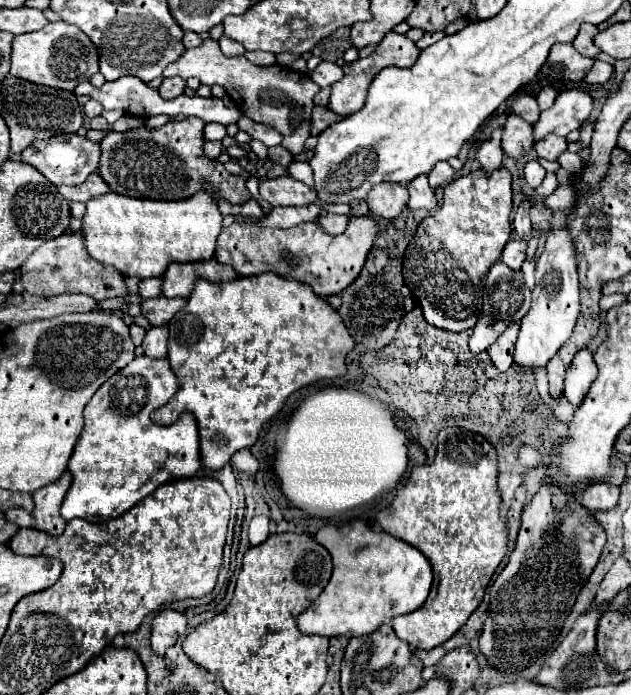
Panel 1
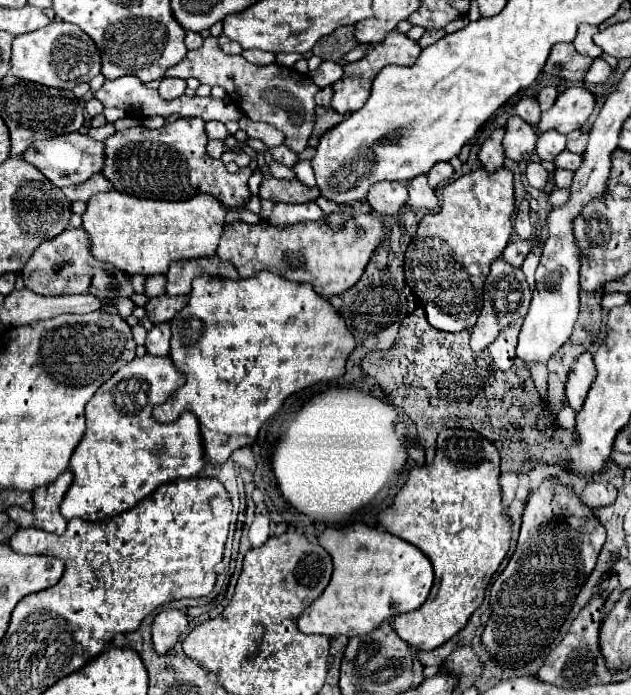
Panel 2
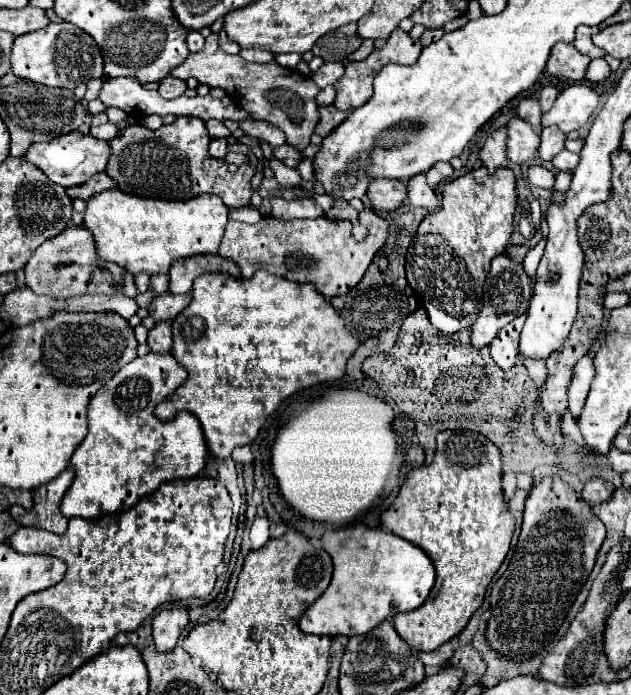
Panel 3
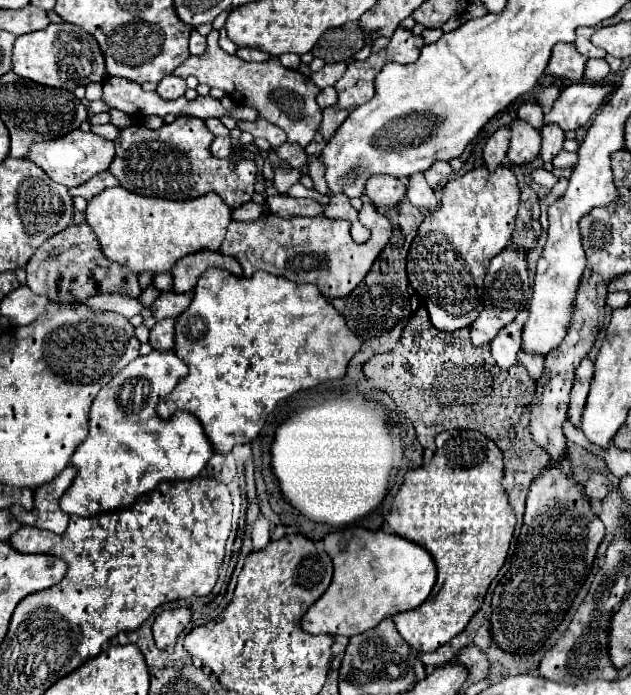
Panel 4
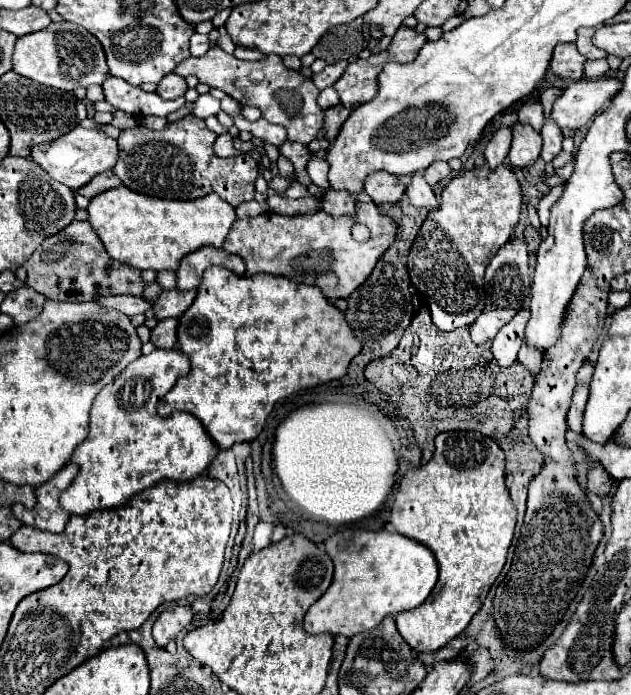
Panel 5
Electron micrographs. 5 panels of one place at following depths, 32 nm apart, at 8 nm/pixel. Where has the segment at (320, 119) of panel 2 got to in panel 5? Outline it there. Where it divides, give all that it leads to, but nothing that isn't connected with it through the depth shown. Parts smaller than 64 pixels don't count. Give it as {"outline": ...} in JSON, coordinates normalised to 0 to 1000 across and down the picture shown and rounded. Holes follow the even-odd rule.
{"outline":[[[532,153],[532,155],[520,155],[517,158],[517,170],[513,170],[513,187],[517,187],[517,201],[529,204],[542,178],[552,173],[552,167],[558,164],[558,158],[552,158],[548,153]]]}

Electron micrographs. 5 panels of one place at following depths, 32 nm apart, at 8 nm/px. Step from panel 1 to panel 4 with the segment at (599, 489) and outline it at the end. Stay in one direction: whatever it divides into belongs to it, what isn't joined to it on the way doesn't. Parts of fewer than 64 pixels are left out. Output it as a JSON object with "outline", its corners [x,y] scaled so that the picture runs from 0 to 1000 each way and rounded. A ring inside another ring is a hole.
{"outline":[[[938,679],[932,694],[929,694],[926,708],[932,717],[951,717],[954,719],[967,708],[967,691],[951,679]]]}

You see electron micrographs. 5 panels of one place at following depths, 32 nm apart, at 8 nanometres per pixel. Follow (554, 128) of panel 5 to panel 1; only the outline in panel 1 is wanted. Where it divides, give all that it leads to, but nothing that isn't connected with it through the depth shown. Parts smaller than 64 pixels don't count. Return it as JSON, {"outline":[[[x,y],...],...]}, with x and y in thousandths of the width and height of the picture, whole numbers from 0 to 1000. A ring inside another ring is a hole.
{"outline":[[[868,193],[846,207],[846,216],[853,219],[856,227],[881,230],[897,216],[897,199],[884,196],[884,193]]]}

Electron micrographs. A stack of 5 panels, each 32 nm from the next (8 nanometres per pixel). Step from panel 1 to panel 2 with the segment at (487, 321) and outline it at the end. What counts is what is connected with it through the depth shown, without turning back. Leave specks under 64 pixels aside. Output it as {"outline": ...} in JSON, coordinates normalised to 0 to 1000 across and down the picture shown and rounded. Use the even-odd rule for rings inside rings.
{"outline":[[[789,371],[780,377],[777,394],[770,400],[767,409],[767,440],[764,449],[745,478],[745,498],[751,506],[767,504],[770,498],[777,498],[786,483],[792,481],[792,475],[799,469],[805,469],[811,460],[818,460],[818,455],[834,455],[837,449],[837,437],[840,437],[840,412],[834,406],[834,397],[824,386],[805,380],[799,371]]]}

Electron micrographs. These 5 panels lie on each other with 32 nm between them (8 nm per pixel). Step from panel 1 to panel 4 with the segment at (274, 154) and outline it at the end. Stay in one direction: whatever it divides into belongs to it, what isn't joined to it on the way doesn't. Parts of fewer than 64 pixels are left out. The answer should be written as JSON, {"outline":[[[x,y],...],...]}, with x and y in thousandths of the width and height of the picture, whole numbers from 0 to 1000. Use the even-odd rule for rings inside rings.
{"outline":[[[453,204],[453,207],[447,207],[441,216],[441,227],[444,230],[450,230],[450,233],[456,233],[466,245],[474,245],[485,236],[485,230],[488,230],[488,222],[485,222],[485,216],[475,210],[475,207],[463,207],[463,204]]]}

